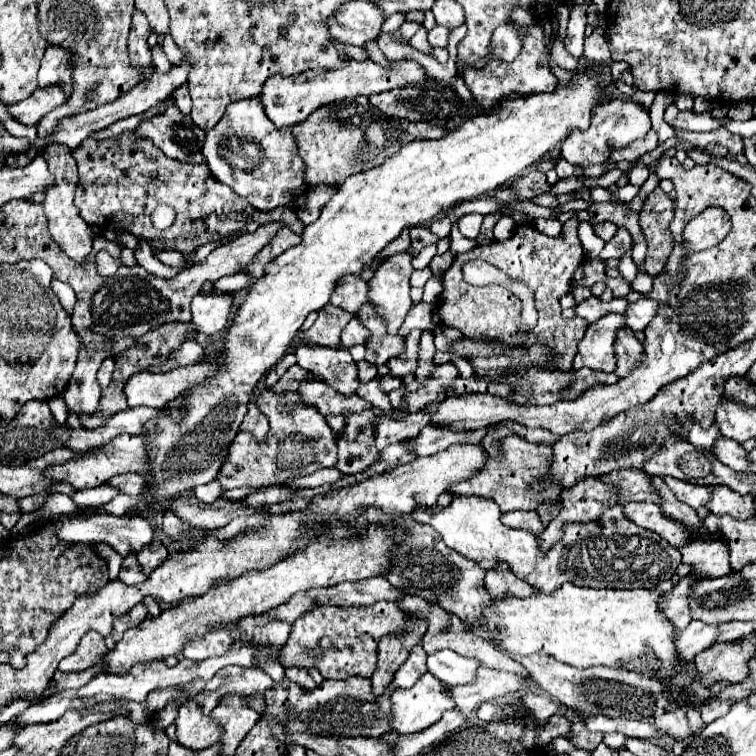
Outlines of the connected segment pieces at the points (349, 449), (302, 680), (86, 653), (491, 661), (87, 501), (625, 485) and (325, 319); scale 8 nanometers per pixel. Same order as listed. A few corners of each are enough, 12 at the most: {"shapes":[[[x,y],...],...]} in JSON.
{"shapes":[[[344,413],[338,439],[342,473],[362,473],[380,461],[378,415]],[[286,668],[290,681],[306,687],[316,687],[306,669]],[[86,633],[60,671],[84,671],[106,653],[100,633]],[[404,593],[394,601],[428,623],[426,653],[452,649],[486,667],[528,675],[460,617]],[[100,485],[78,491],[72,499],[82,507],[110,503],[118,487]],[[644,469],[614,471],[602,481],[620,485],[620,505],[662,503]],[[334,305],[300,333],[304,343],[342,349],[340,331],[352,315]]]}

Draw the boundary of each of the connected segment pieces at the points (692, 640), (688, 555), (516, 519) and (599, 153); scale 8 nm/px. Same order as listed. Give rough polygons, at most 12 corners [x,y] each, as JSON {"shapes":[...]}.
{"shapes":[[[692,621],[676,649],[690,663],[718,637],[718,625]],[[692,541],[680,549],[694,575],[730,573],[724,545]],[[510,511],[502,523],[540,535],[544,529],[538,513]],[[614,99],[590,129],[570,133],[560,155],[580,167],[646,137],[650,113]]]}

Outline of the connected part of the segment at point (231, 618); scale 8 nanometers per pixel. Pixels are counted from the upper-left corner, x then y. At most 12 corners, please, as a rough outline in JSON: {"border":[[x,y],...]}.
{"border":[[390,541],[310,543],[128,629],[98,665],[126,675],[296,593],[382,575]]}

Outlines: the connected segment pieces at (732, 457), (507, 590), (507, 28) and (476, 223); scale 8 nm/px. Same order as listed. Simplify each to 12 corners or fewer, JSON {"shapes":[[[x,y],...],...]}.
{"shapes":[[[718,439],[712,453],[734,471],[752,465],[738,441]],[[512,571],[486,573],[484,585],[496,599],[530,597],[534,587]],[[502,25],[492,35],[492,55],[514,61],[520,53],[520,33]],[[478,213],[460,217],[460,233],[476,239],[484,217]]]}

